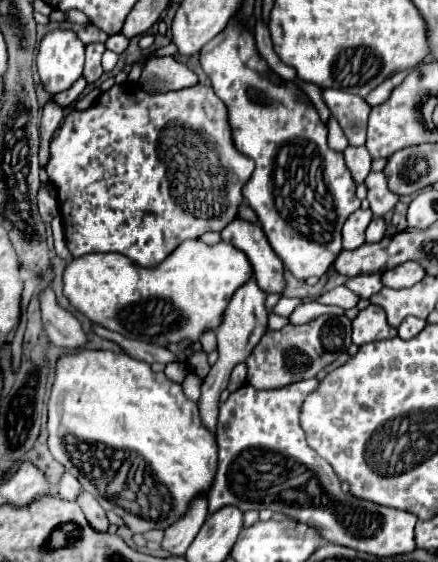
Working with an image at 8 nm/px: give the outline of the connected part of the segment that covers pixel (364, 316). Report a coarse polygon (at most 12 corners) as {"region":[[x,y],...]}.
{"region":[[370,304],[352,320],[358,346],[392,339],[397,329],[386,322],[382,306]]}

